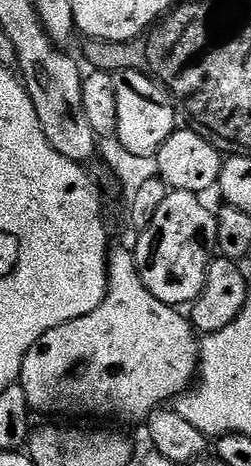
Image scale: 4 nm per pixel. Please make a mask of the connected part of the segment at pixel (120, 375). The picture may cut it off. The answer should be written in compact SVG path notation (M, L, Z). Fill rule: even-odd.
M114 245L109 252L107 260L107 284L109 290L105 293L103 304L95 308L95 312L87 312L87 316L79 316L59 328L51 328L39 341L27 352L27 356L21 362L21 376L19 384L23 392L27 392L30 411L42 410L45 414L81 414L86 410L89 414L106 414L109 418L122 418L125 422L144 423L154 410L162 405L164 398L176 399L185 393L194 381L197 364L199 361L199 338L195 333L192 322L180 309L165 306L141 282L141 274L137 271L137 260L132 249L124 250L123 247Z

